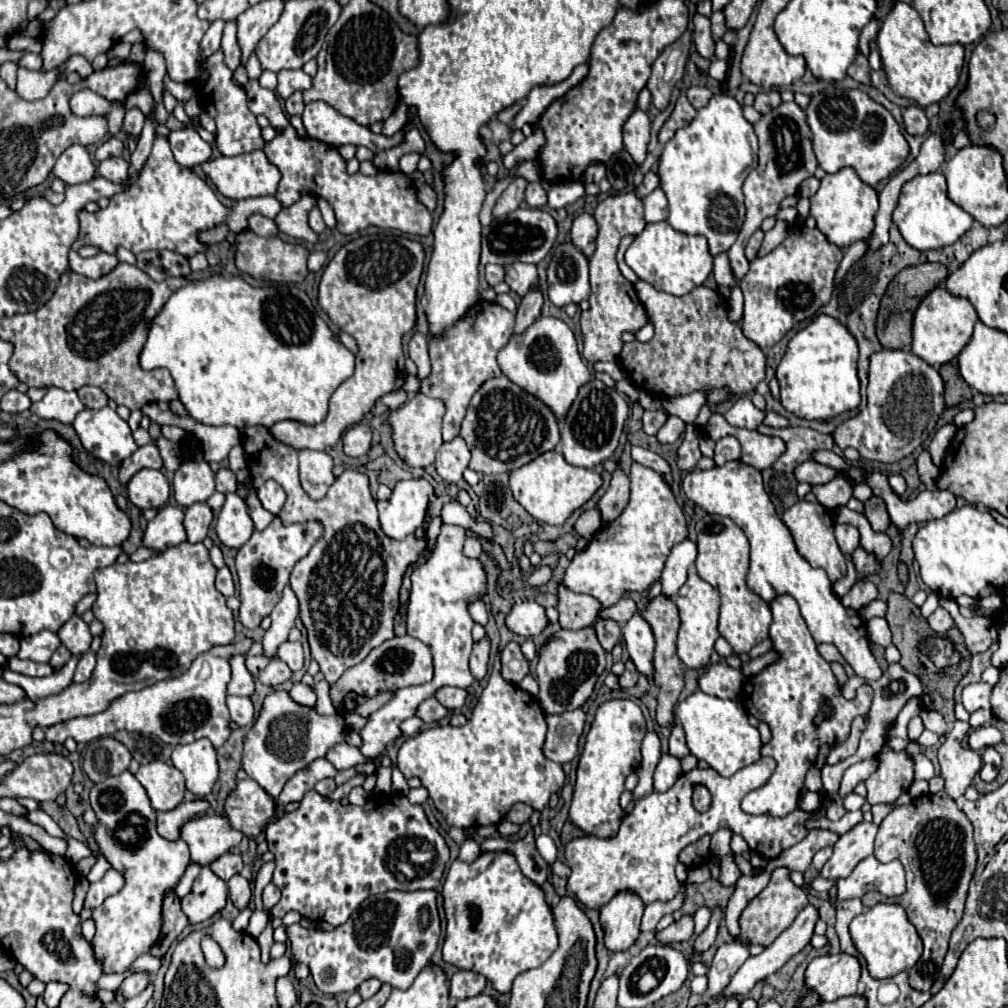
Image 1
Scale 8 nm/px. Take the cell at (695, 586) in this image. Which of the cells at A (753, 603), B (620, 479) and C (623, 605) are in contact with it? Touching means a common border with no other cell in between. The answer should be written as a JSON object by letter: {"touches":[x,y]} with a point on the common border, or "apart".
{"A":{"touches":[718,594]},"B":"apart","C":"apart"}

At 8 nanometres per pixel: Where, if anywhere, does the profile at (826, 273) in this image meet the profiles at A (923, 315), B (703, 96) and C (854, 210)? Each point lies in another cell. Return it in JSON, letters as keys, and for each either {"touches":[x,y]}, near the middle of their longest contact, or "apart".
{"A":"apart","B":"apart","C":{"touches":[828,239]}}

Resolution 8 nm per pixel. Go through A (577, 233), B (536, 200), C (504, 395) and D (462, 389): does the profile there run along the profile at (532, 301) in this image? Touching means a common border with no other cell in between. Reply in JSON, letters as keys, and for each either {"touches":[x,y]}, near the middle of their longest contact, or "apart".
{"A":"apart","B":"apart","C":"apart","D":{"touches":[513,323]}}

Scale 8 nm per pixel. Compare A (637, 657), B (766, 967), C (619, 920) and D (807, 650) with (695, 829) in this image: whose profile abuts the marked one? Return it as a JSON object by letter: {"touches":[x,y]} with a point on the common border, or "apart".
{"A":"apart","B":"apart","C":{"touches":[623,890]},"D":{"touches":[761,786]}}

